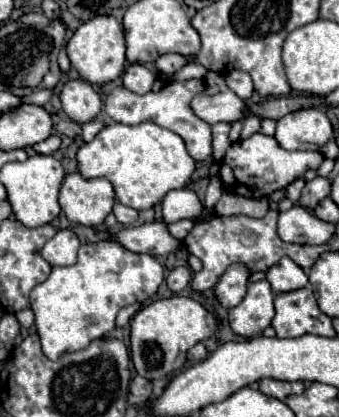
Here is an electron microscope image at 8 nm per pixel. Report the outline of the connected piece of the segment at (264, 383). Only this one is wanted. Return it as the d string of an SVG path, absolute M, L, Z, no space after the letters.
M261 379L261 381L259 381L259 389L261 389L265 395L283 401L283 399L289 397L289 395L299 395L299 393L305 389L305 385L303 385L301 381L287 383L287 381L277 381L277 379Z

